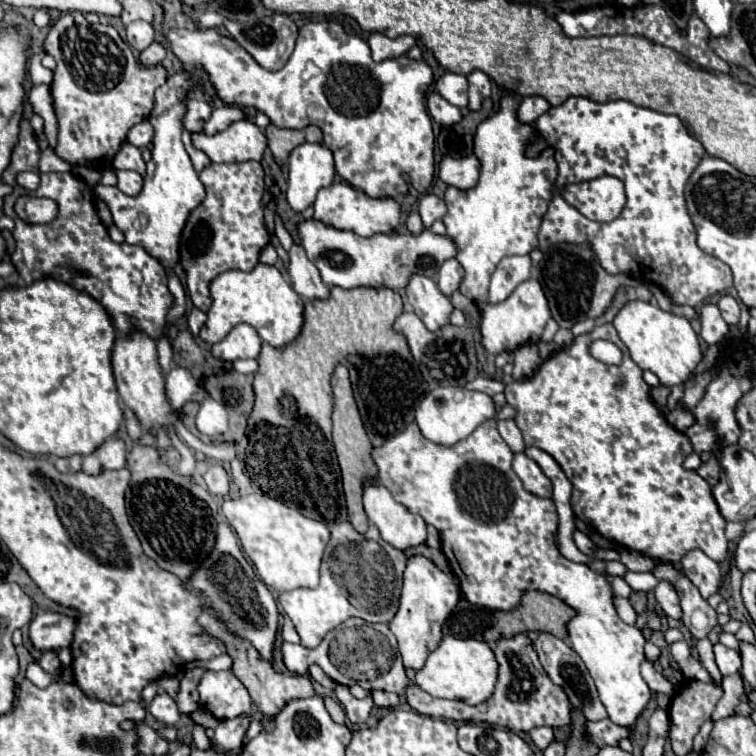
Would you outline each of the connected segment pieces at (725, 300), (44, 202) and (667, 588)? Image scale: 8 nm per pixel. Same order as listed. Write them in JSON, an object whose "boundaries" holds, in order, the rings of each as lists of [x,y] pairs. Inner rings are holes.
{"boundaries":[[[[724,295],[718,301],[718,309],[720,309],[720,313],[722,313],[722,317],[724,317],[724,321],[728,325],[738,325],[738,321],[740,321],[740,305],[738,305],[738,301],[734,297]]],[[[22,195],[18,197],[14,211],[26,223],[50,223],[58,215],[58,205],[52,199]]],[[[660,581],[654,589],[654,595],[656,595],[656,601],[660,603],[660,607],[664,609],[664,613],[668,617],[674,617],[674,619],[682,617],[682,609],[680,609],[680,603],[678,603],[678,593],[676,593],[676,589],[670,581]]]]}

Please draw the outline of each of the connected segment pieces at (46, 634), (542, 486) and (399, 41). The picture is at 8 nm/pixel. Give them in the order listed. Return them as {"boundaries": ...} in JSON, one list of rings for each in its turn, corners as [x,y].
{"boundaries":[[[[40,611],[30,621],[28,637],[36,649],[56,651],[62,647],[70,647],[72,637],[74,637],[74,625],[76,625],[76,621],[72,617]]],[[[516,453],[514,471],[520,477],[526,491],[530,491],[536,497],[552,497],[552,483],[536,461],[526,457],[524,453]]],[[[372,33],[368,39],[368,45],[372,49],[372,59],[384,61],[384,59],[394,59],[394,57],[406,55],[416,45],[416,39],[410,35],[390,39],[384,33]]]]}

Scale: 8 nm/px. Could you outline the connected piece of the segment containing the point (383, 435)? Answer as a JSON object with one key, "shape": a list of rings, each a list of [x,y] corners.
{"shape":[[[330,289],[326,301],[306,301],[304,309],[304,329],[294,345],[286,349],[274,349],[262,343],[258,357],[260,369],[254,375],[256,403],[248,419],[246,437],[252,451],[246,451],[246,473],[250,479],[270,497],[282,501],[284,505],[298,509],[308,519],[318,519],[326,523],[336,523],[346,519],[346,501],[342,491],[340,467],[332,443],[332,389],[330,377],[336,365],[344,365],[350,371],[350,381],[356,397],[356,405],[362,413],[366,433],[374,447],[384,445],[390,437],[404,431],[412,419],[418,401],[424,397],[426,383],[420,375],[418,365],[400,333],[394,333],[392,325],[402,313],[402,297],[392,289]]]}

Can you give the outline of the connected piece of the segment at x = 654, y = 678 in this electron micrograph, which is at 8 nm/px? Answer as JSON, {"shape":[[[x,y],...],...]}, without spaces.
{"shape":[[[644,659],[644,663],[642,663],[642,677],[654,693],[666,693],[666,695],[672,696],[676,690],[676,686],[662,677],[662,673],[656,669],[656,665],[650,659]]]}

